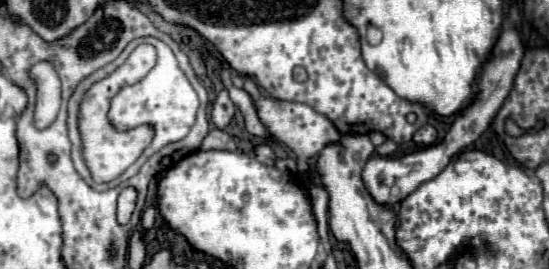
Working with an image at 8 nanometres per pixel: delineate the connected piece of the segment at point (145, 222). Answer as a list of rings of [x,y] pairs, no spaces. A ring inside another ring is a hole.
[[[153,204],[144,211],[141,220],[141,227],[143,230],[145,230],[143,231],[144,233],[153,227],[157,214],[158,208],[156,204]]]

